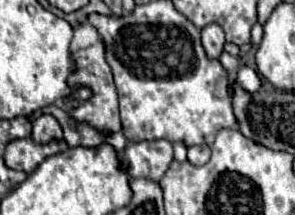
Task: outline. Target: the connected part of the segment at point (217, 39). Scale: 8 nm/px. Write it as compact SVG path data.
M209 24L209 26L201 28L201 40L203 40L203 48L205 48L207 56L211 60L217 60L219 54L223 52L223 44L225 44L223 30L215 24Z

